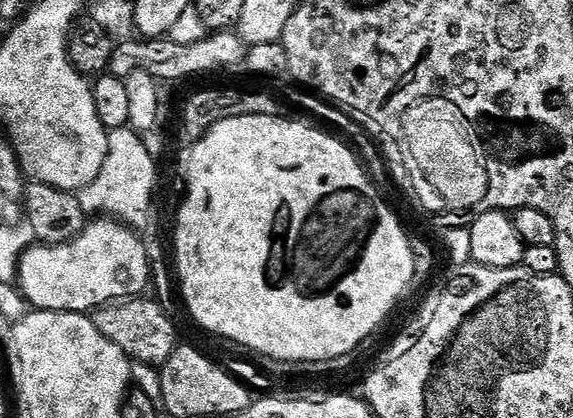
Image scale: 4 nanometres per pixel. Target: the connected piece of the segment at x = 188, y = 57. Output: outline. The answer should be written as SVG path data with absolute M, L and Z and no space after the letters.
M234 31L211 32L200 43L171 43L165 38L133 39L120 41L114 46L110 60L109 74L126 80L136 70L146 70L159 81L171 77L174 81L186 81L197 73L214 73L217 69L226 69L229 65L241 66L246 60L247 44Z

